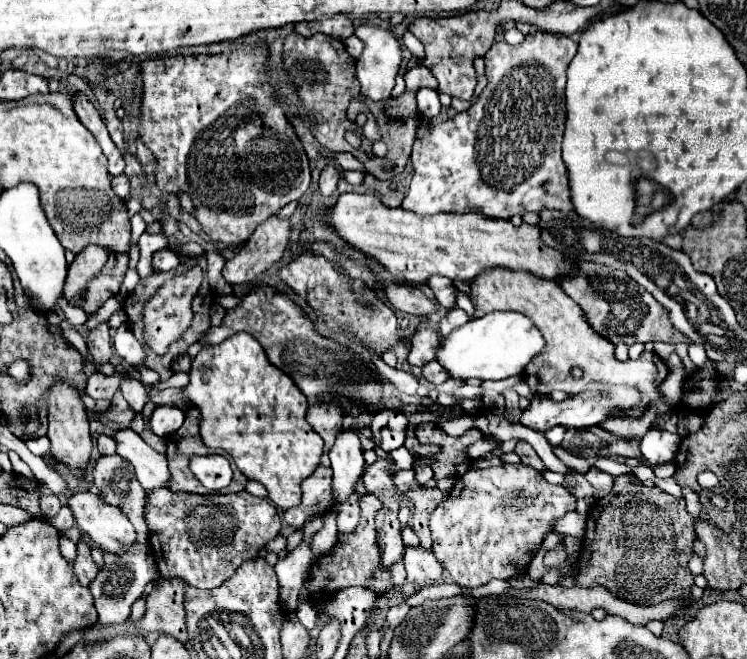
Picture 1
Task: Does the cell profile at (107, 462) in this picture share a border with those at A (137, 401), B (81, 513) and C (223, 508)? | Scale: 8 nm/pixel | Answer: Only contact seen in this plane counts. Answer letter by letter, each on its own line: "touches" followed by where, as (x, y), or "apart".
A: apart
B: touches (123, 513)
C: touches (144, 518)

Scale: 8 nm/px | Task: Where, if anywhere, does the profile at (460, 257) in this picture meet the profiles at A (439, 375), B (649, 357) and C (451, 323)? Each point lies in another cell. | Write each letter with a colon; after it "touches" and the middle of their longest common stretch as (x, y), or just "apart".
A: apart
B: touches (514, 269)
C: apart

